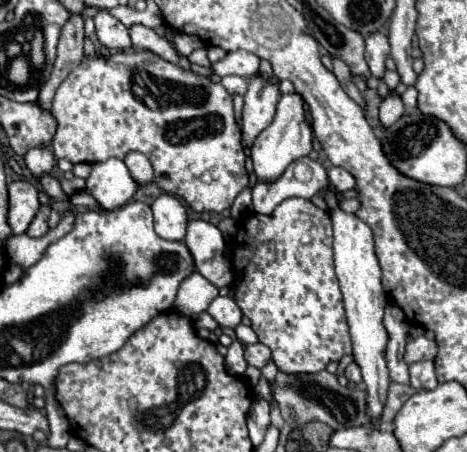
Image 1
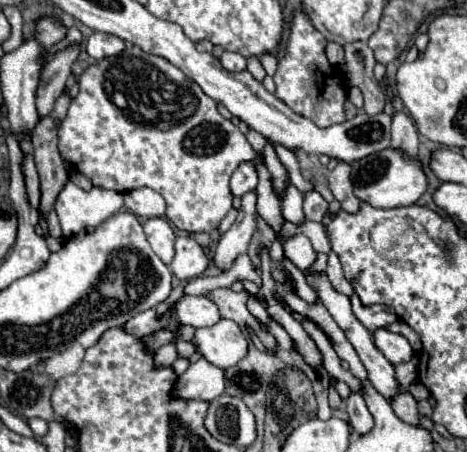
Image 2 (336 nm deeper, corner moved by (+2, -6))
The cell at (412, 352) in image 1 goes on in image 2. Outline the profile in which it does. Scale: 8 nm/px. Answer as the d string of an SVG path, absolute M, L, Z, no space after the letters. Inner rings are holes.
M387 328L373 330L373 342L375 342L377 350L381 350L383 356L395 366L409 362L413 358L413 350L411 350L407 338L401 334L389 332Z

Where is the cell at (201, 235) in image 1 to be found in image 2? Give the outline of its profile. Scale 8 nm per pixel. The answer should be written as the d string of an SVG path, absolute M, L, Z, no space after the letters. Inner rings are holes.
M179 236L175 240L175 258L171 262L171 272L175 278L189 282L205 272L209 260L203 248L191 236Z

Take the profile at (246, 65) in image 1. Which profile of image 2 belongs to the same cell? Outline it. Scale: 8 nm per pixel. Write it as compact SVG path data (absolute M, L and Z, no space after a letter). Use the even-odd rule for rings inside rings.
M223 52L221 64L223 64L225 70L231 70L231 72L245 70L245 58L241 54L237 54L237 52Z

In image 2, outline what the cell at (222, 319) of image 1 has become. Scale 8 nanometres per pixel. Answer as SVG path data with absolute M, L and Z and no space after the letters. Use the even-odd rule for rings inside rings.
M185 294L175 304L175 314L183 326L193 328L213 326L221 318L217 306L207 296L189 296L189 294Z

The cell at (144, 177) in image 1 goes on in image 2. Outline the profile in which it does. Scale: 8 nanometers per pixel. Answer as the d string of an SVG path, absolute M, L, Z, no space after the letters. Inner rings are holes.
M139 188L139 190L127 192L125 194L125 206L135 216L143 216L143 218L165 216L163 196L157 194L155 190L149 190L149 188Z

